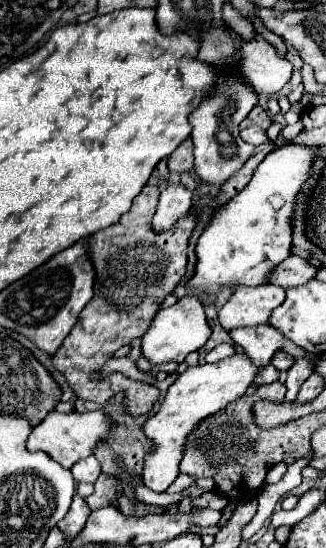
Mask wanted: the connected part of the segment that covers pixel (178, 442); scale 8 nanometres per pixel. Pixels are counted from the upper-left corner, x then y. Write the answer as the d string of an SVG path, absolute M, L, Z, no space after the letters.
M246 352L234 354L230 358L224 358L216 364L204 364L204 366L192 366L184 374L178 376L178 380L168 388L166 400L162 402L160 410L146 420L144 434L154 440L154 452L146 456L144 466L144 482L154 492L166 492L166 488L176 480L178 476L178 464L182 460L182 444L190 430L206 416L224 410L230 402L242 398L248 390L248 386L254 382L256 374L260 372L260 366L256 366Z

